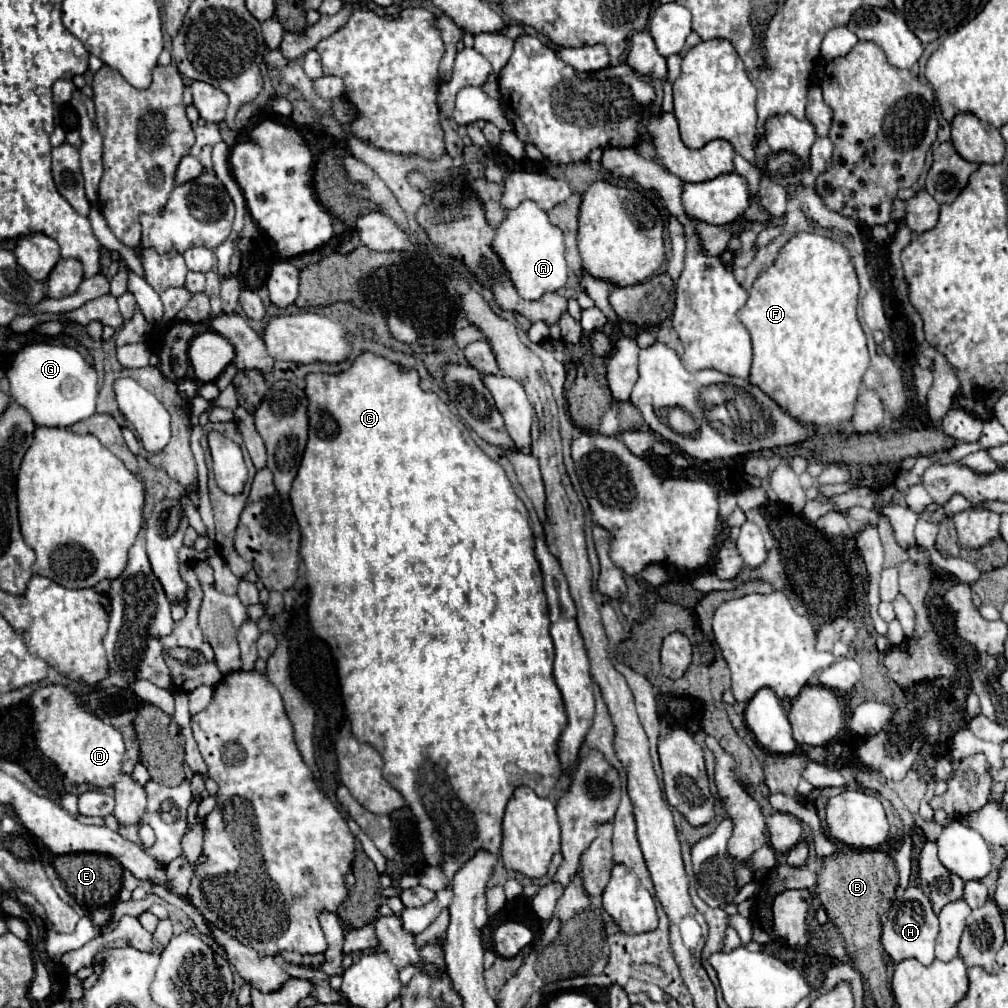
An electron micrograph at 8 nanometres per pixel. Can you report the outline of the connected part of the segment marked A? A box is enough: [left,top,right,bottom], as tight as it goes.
[494,200,568,300]

